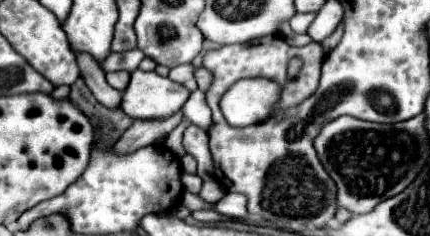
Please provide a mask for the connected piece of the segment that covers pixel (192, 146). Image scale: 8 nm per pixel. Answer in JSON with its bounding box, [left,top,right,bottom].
[183,125,211,159]

